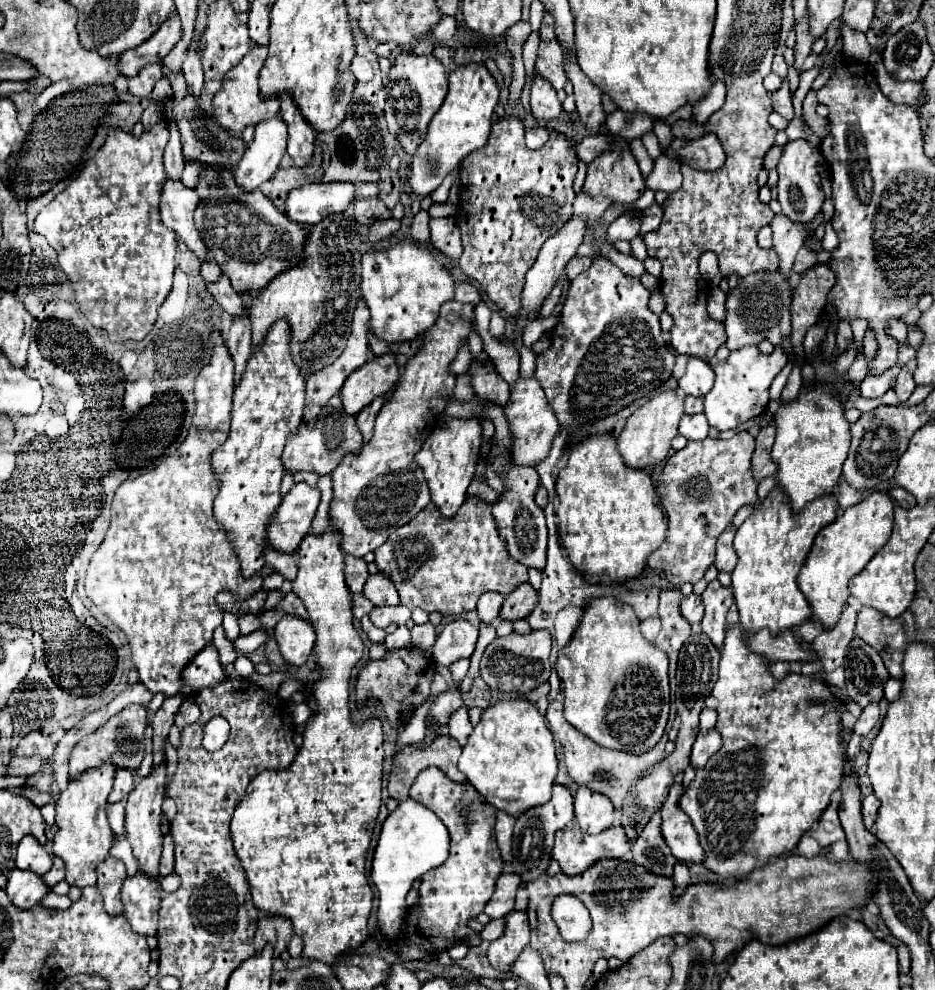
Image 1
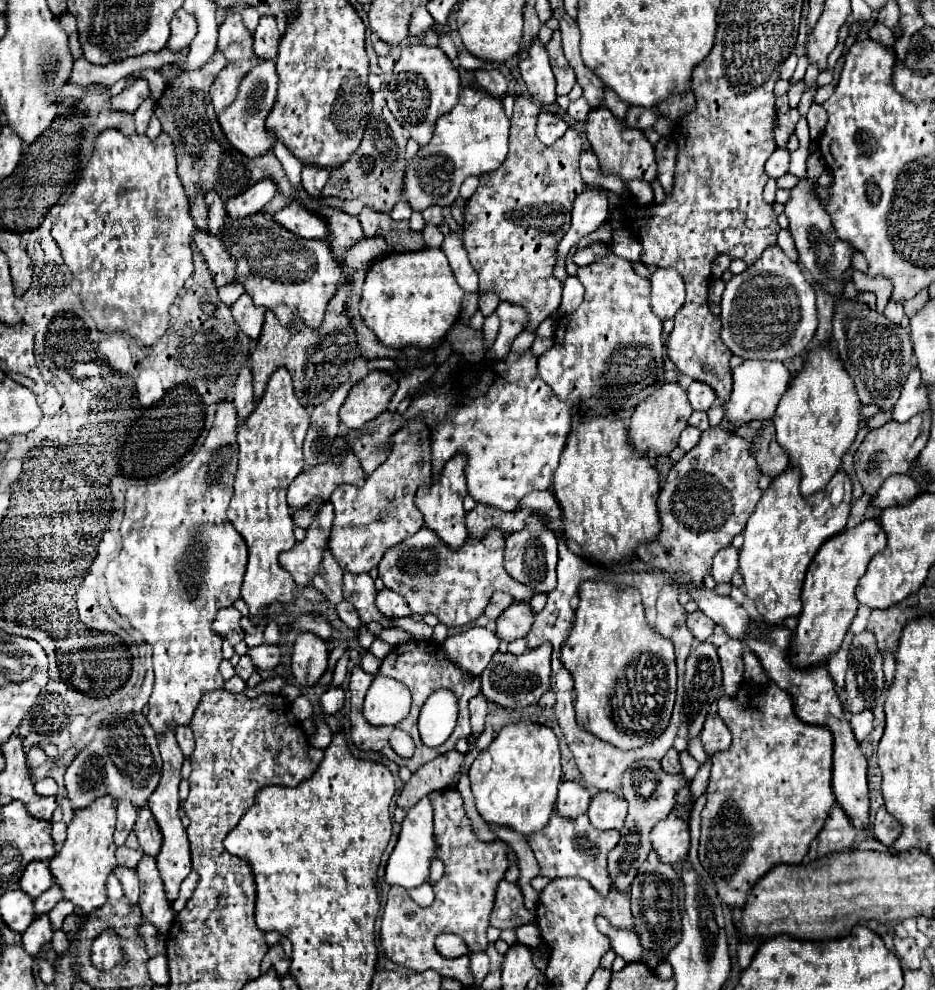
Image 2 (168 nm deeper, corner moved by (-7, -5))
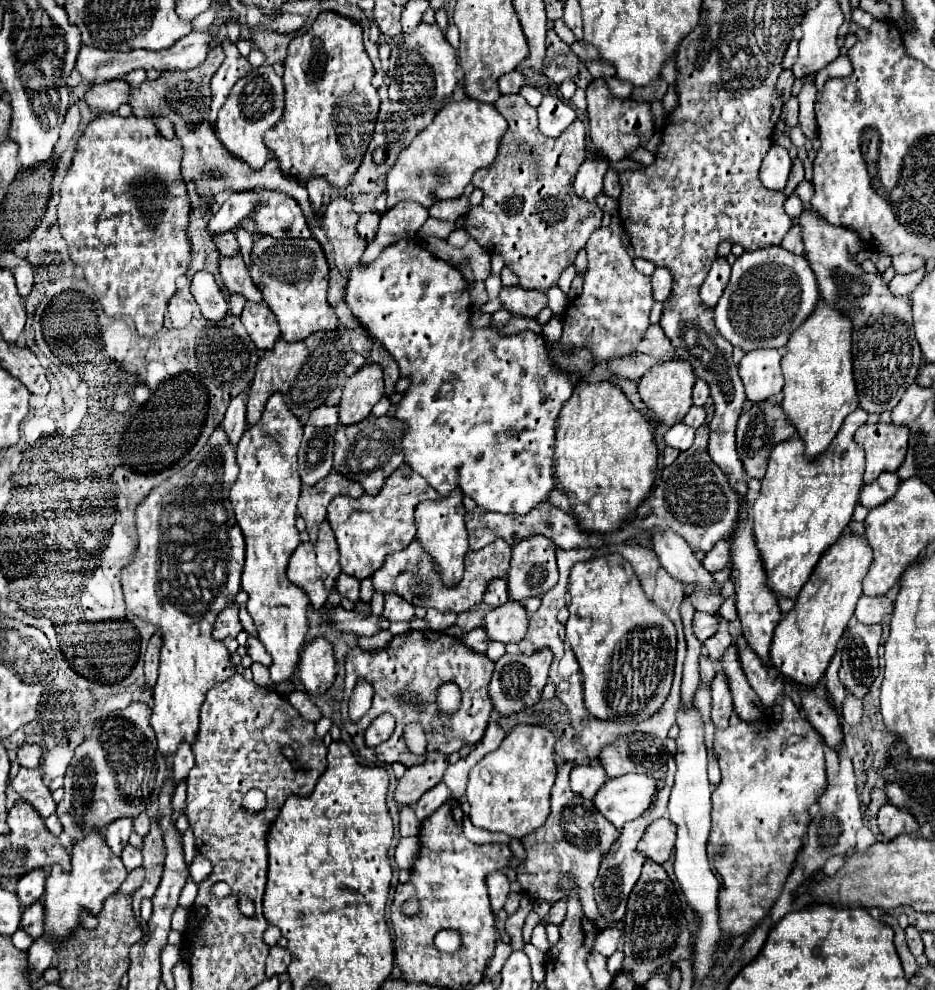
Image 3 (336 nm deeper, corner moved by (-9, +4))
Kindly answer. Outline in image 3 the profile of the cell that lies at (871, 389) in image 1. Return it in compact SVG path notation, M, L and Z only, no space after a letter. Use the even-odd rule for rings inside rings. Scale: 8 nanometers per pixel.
M863 408L849 414L831 448L815 462L805 458L805 446L799 438L791 438L771 452L769 468L761 480L761 492L751 508L751 516L767 586L777 596L797 598L821 552L837 542L851 522L865 472L865 454L853 442L853 434L865 420L867 412Z

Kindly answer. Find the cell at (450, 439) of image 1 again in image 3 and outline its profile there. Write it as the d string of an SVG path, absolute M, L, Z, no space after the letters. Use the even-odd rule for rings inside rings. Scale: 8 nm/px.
M459 488L451 490L449 496L439 496L437 500L425 500L417 504L415 508L415 524L417 524L417 536L421 544L427 548L435 564L439 566L443 574L445 584L455 584L463 576L463 558L469 550L467 544L467 528L463 522L465 516L465 506L463 506L463 492Z

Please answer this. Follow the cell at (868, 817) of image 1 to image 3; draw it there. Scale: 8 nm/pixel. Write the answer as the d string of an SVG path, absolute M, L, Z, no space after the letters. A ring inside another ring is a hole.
M887 802L887 804L883 804L883 806L879 808L877 824L879 824L881 834L883 834L887 840L891 840L891 838L895 838L895 836L899 836L899 834L911 834L911 832L917 832L917 830L919 830L917 820L915 820L911 814L903 812L901 808L893 806L891 802Z

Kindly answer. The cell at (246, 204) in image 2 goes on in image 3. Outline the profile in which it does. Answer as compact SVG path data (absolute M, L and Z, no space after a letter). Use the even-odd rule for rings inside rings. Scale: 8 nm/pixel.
M243 190L243 192L233 192L225 204L211 216L207 230L211 234L227 232L233 230L241 224L243 218L247 218L253 210L255 204L259 204L259 190Z

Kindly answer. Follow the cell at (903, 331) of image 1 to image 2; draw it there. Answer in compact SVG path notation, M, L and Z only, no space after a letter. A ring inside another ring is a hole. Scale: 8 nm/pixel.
M889 301L883 313L885 313L885 317L891 319L891 321L901 321L901 319L903 319L903 305L901 305L901 303L895 303L895 301Z

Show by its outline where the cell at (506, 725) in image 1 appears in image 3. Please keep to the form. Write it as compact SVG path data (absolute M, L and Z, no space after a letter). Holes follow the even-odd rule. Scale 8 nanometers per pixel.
M517 724L501 742L501 746L489 752L479 764L475 764L469 772L467 784L467 800L471 804L471 822L477 828L505 832L513 838L523 838L527 832L535 832L535 828L543 826L549 816L549 796L555 782L557 766L555 766L555 734L547 726L535 724Z

